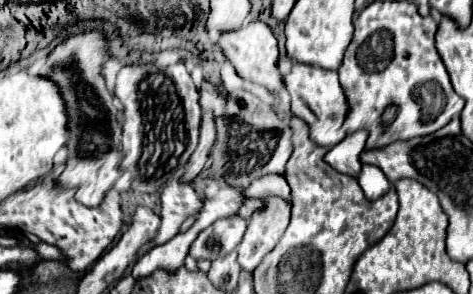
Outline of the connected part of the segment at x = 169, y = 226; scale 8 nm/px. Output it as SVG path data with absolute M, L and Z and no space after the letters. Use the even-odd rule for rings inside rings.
M173 178L165 184L165 188L161 192L161 206L163 206L161 208L161 226L159 226L155 238L149 240L135 254L135 260L139 260L151 248L169 242L179 232L179 226L183 224L183 220L201 210L203 198L197 196L197 192L191 186L181 182L181 178Z

